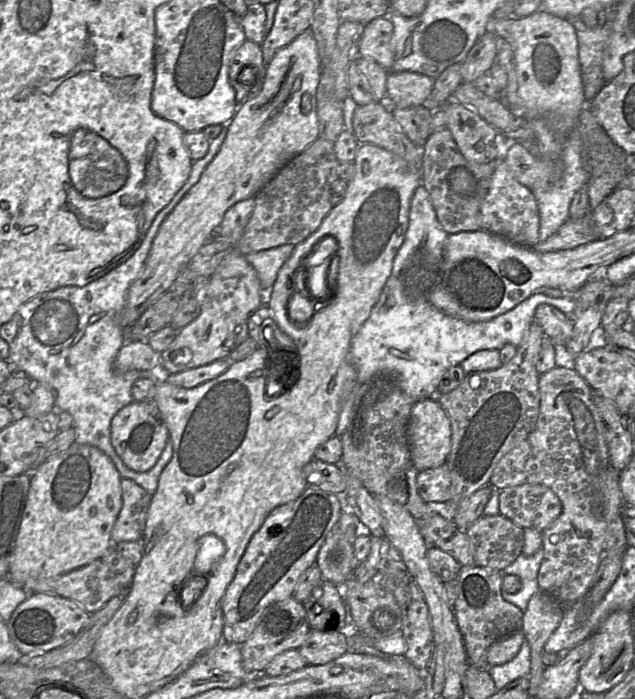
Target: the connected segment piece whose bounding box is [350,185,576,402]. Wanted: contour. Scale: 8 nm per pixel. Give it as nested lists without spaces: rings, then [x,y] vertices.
[[[420,185],[410,201],[408,229],[394,257],[391,274],[351,344],[350,358],[358,385],[376,375],[390,375],[412,401],[427,397],[438,401],[437,387],[448,368],[459,365],[479,350],[500,350],[505,344],[519,347],[526,339],[539,304],[552,305],[566,315],[573,314],[575,298],[552,298],[542,293],[532,294],[511,310],[487,321],[468,322],[439,311],[430,302],[430,292],[439,273],[448,235],[437,219],[429,193]]]

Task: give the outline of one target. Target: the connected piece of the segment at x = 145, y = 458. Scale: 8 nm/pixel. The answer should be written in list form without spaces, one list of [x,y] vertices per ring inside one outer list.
[[[132,401],[111,421],[111,443],[123,463],[135,472],[149,471],[158,461],[169,437],[154,403]]]

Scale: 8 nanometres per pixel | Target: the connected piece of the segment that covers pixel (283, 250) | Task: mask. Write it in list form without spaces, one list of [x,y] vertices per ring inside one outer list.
[[[283,244],[245,255],[248,263],[255,269],[261,288],[264,291],[263,305],[268,306],[269,291],[276,280],[280,268],[290,257],[294,247],[295,245]]]

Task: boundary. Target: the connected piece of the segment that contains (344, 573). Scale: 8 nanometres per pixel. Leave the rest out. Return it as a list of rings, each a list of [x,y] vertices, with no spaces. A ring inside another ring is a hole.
[[[338,524],[330,531],[321,546],[315,563],[322,578],[337,586],[342,586],[358,566],[354,546],[348,541]]]

